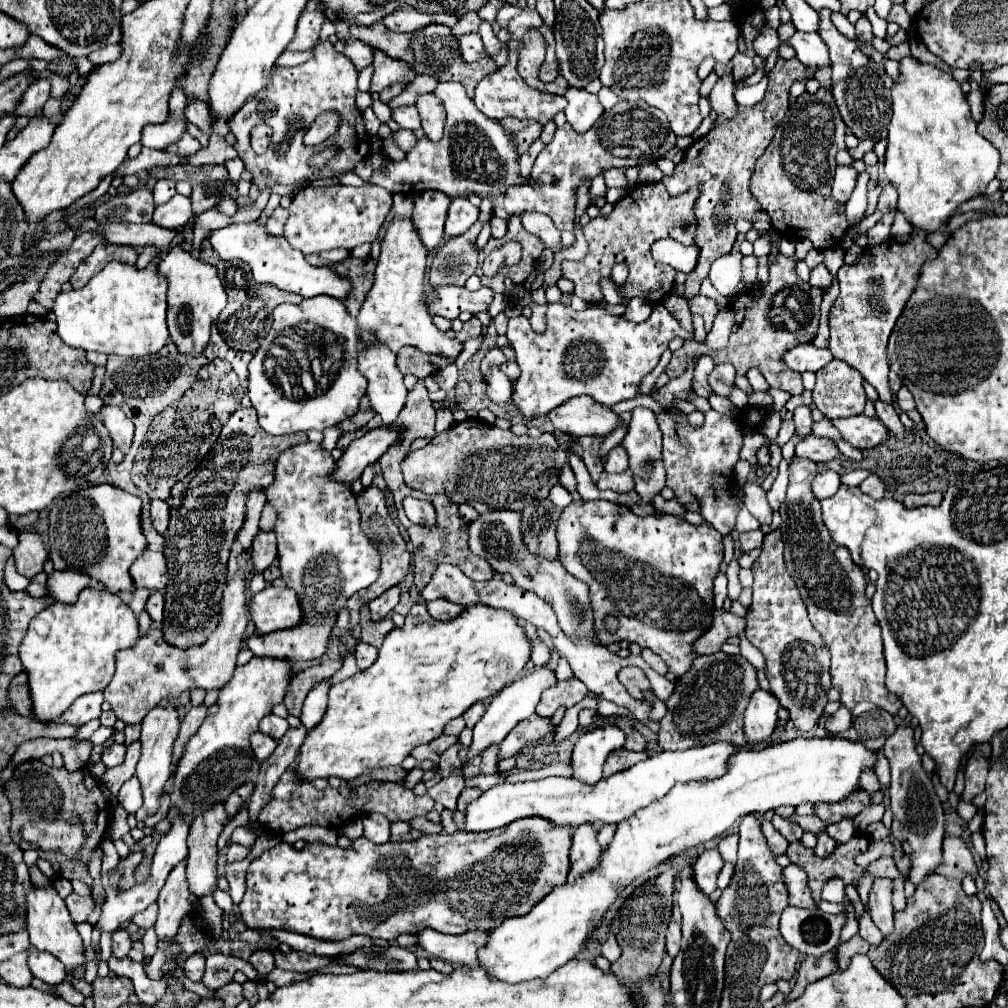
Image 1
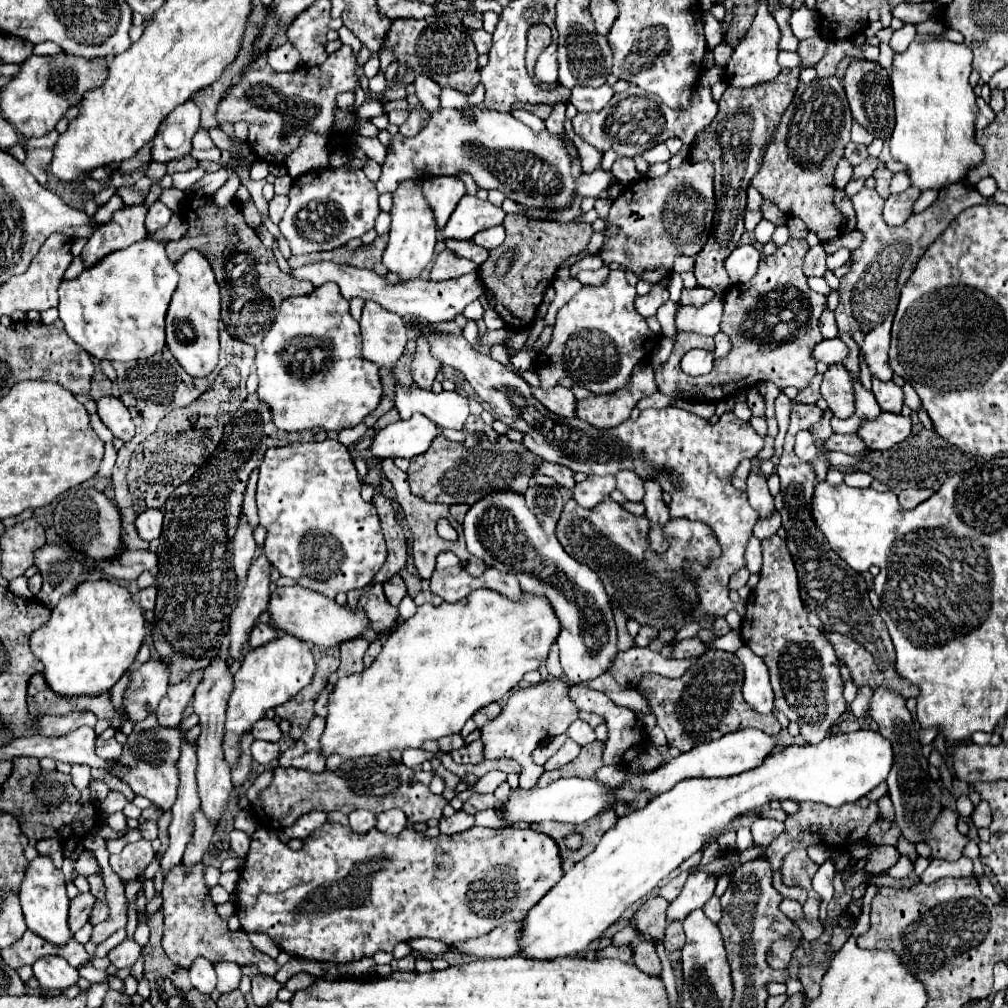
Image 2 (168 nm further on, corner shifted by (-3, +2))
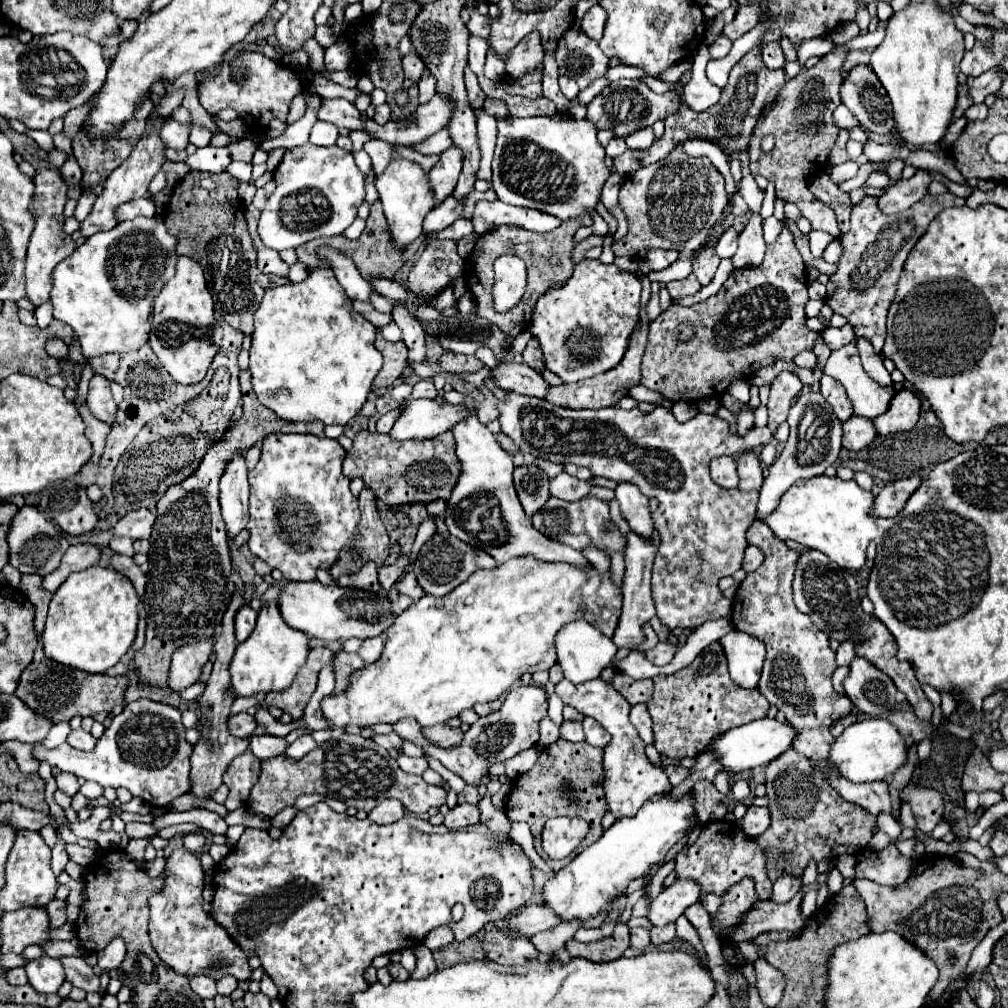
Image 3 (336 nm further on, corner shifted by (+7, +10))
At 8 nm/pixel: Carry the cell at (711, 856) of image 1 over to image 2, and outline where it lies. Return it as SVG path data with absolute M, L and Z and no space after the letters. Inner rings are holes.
M707 871L691 873L687 877L687 883L685 883L681 895L669 905L667 917L681 921L689 911L701 909L713 897L715 881L717 879L713 873L707 873Z

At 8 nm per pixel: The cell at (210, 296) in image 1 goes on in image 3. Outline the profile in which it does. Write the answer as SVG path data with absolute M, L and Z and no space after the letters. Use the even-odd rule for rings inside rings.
M179 257L177 273L155 299L153 327L149 333L149 345L167 373L181 385L193 385L203 381L213 357L221 347L223 329L217 329L213 297L207 289L207 281L199 263L189 257Z

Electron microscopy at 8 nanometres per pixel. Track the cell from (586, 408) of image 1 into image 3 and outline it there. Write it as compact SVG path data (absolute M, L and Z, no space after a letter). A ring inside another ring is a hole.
M511 357L489 369L487 377L491 377L499 389L515 391L521 395L533 395L543 399L545 393L549 391L549 383L537 371L533 371L525 363L511 361Z

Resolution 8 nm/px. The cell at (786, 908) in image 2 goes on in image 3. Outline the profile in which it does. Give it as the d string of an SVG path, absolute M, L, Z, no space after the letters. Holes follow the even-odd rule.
M783 873L783 875L775 881L775 885L773 885L771 901L775 901L775 903L787 903L787 901L799 891L799 879L801 879L801 877L795 877L795 875L791 875L791 873ZM789 879L797 879L797 881L789 881ZM791 883L795 883L795 885L791 885ZM791 887L793 887L793 889L791 889Z

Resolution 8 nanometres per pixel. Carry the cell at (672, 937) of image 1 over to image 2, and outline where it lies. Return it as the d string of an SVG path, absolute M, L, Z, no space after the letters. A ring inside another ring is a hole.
M671 921L665 929L665 949L667 951L677 951L685 945L685 933L683 933L683 927L679 921Z

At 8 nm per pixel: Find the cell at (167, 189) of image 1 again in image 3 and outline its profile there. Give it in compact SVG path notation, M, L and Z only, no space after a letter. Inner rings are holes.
M207 145L203 149L197 149L193 155L187 157L187 165L191 169L197 169L197 171L207 171L211 175L217 175L217 173L223 173L229 163L231 163L231 153L227 147L219 149L219 147L213 147L213 145Z

